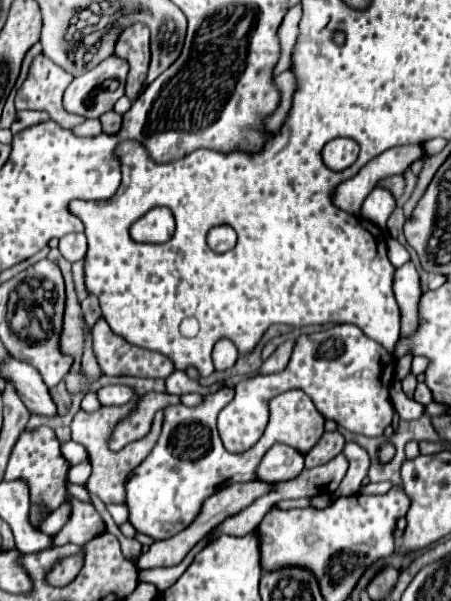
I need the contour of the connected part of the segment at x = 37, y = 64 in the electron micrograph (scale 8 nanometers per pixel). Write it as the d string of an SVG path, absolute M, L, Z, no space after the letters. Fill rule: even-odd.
M36 56L28 78L16 94L16 110L44 110L56 124L72 130L84 122L82 116L70 116L66 110L62 110L62 94L72 78L74 76L58 68L48 56Z

